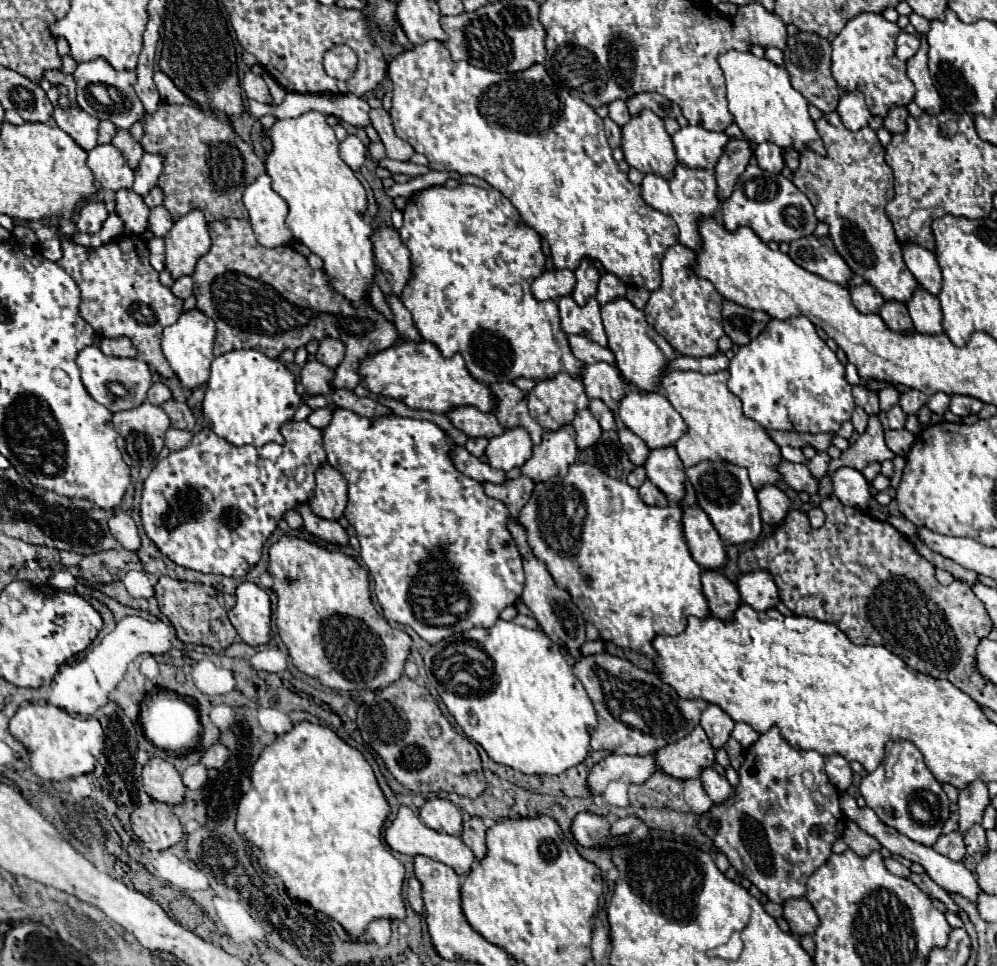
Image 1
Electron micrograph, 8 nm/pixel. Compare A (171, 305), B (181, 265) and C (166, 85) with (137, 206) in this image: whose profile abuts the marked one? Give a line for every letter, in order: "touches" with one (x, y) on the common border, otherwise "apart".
A: touches (132, 235)
B: apart
C: apart

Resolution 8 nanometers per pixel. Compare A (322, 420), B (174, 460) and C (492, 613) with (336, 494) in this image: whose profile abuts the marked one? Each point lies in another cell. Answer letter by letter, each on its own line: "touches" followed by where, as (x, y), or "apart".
A: apart
B: touches (315, 482)
C: touches (346, 483)

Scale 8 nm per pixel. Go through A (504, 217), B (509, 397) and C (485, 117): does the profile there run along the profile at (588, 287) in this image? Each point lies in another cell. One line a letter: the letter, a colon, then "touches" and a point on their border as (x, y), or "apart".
A: apart
B: apart
C: touches (583, 259)

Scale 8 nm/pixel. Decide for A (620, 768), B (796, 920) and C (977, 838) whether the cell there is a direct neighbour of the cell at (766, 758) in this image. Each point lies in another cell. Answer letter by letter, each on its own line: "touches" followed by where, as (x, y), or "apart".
A: apart
B: touches (793, 897)
C: apart

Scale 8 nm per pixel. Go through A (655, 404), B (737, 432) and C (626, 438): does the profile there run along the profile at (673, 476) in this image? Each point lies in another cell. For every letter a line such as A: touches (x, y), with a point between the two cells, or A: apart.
A: touches (662, 447)
B: touches (679, 458)
C: touches (646, 458)

